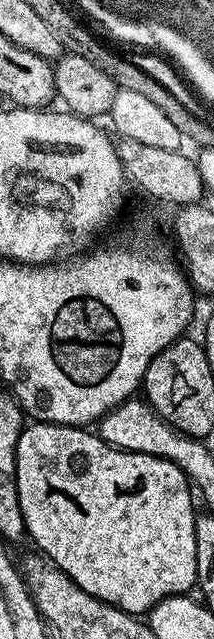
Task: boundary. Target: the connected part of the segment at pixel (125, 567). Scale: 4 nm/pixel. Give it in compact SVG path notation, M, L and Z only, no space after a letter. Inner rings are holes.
M33 421L31 424L25 425L24 429L20 432L20 439L18 440L18 448L16 449L16 487L18 488L18 500L20 501L20 507L22 508L22 516L24 517L24 528L27 537L33 538L36 541L36 546L41 555L47 561L51 562L53 566L59 568L66 577L70 580L74 580L74 584L78 584L78 588L82 588L90 596L94 596L98 600L108 602L111 606L116 606L120 610L125 610L127 614L133 616L144 616L152 611L153 608L159 604L164 598L174 597L176 595L187 595L190 588L196 586L196 565L194 564L194 524L196 523L196 515L198 513L197 507L192 507L192 494L194 498L194 490L190 485L188 478L182 471L176 467L170 460L165 458L159 458L158 456L150 456L149 454L139 454L138 452L130 452L129 450L119 450L116 446L111 446L109 442L103 442L99 436L99 433L93 432L91 429L81 428L78 426L55 426L53 422L38 422Z

